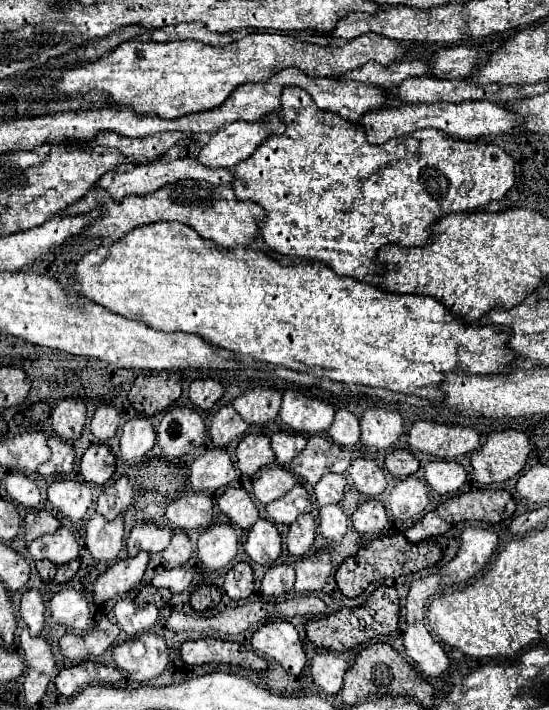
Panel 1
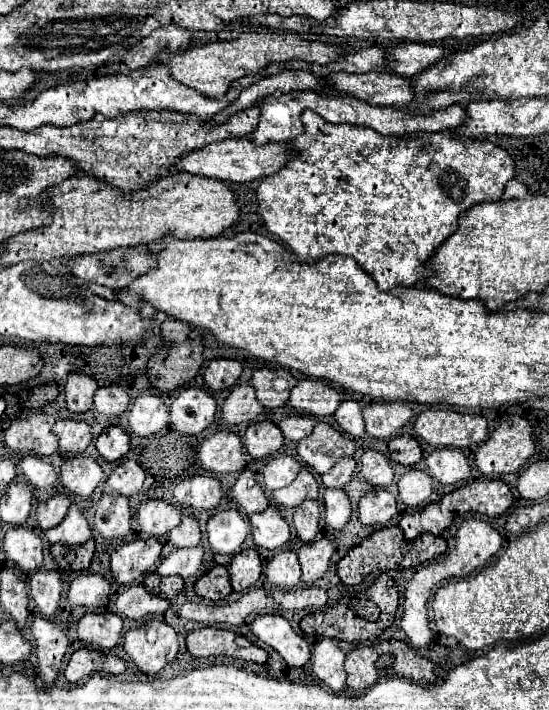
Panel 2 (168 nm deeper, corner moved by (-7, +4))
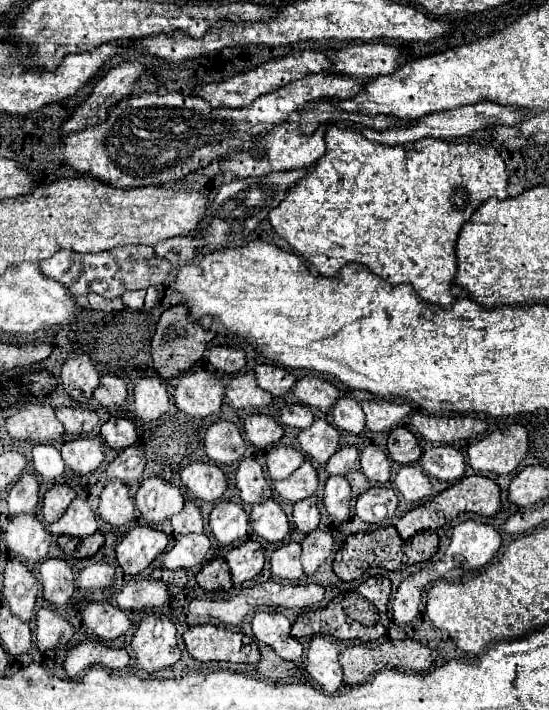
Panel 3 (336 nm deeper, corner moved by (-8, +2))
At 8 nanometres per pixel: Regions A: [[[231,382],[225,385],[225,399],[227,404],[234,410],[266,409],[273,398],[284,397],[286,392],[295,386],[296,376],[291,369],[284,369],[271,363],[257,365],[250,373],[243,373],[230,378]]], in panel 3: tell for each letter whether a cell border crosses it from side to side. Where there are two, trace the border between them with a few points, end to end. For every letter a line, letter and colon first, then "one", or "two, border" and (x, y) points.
A: two, border (252, 371), (255, 381), (273, 397)

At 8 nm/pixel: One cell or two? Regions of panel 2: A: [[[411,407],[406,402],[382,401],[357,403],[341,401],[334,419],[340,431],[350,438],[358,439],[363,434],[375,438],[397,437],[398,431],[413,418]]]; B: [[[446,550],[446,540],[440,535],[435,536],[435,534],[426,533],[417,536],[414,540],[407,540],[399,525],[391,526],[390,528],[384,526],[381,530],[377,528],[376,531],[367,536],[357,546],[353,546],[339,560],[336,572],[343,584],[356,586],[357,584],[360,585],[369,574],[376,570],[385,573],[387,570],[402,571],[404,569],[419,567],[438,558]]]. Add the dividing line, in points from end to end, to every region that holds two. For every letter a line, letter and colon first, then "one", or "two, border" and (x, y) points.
A: two, border (363, 404), (361, 414), (366, 432)
B: one

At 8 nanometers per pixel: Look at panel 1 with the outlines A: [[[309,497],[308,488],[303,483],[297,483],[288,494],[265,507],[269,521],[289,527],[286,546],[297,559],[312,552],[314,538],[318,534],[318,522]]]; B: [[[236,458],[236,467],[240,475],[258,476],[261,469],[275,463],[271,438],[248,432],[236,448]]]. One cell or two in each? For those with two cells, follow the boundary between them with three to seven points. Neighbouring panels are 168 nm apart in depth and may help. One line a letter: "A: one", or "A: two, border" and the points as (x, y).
A: two, border (312, 512), (304, 513), (288, 526)
B: one

